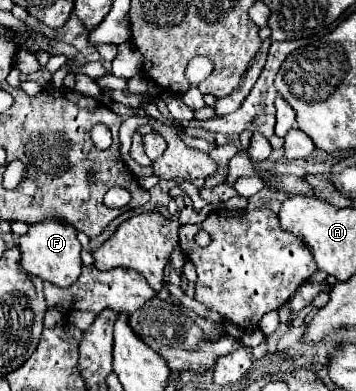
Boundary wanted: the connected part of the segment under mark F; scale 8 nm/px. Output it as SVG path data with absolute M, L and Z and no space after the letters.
M45 219L29 225L29 231L19 239L19 249L25 271L43 281L51 281L57 287L69 287L81 275L81 243L77 239L77 229L61 219Z

